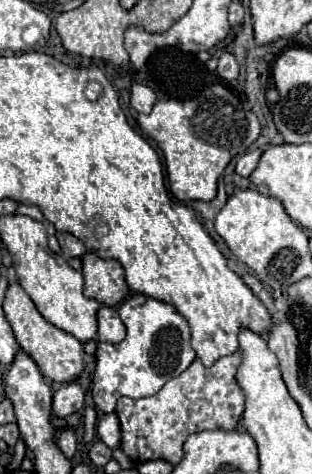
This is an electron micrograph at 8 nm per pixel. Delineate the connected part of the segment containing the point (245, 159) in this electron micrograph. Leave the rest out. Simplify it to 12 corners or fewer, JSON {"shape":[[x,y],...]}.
{"shape":[[264,149],[242,155],[236,163],[236,173],[250,177]]}

